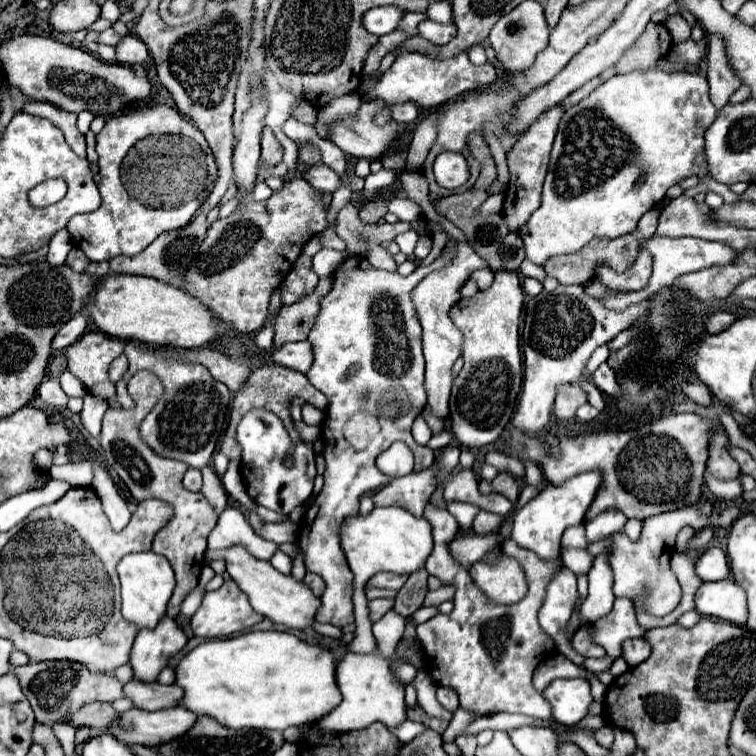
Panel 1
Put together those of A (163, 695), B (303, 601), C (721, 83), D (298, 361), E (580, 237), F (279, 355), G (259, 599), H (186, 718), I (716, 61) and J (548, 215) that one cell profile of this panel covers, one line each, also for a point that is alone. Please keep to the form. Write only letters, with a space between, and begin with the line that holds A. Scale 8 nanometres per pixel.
A
B G
C I
D F
E J
H

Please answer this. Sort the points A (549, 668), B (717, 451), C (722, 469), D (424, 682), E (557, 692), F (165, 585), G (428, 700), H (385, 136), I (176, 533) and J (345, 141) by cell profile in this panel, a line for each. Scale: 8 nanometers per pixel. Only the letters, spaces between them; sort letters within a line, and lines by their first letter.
A
B C
D G
E
F
H J
I

